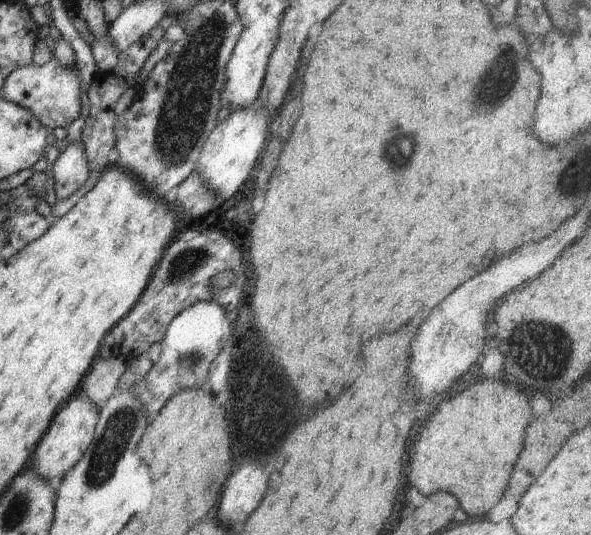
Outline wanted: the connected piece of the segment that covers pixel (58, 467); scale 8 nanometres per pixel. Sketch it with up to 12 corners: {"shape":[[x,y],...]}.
{"shape":[[78,390],[35,450],[33,470],[57,484],[93,440],[99,408]]}

